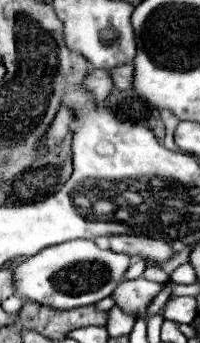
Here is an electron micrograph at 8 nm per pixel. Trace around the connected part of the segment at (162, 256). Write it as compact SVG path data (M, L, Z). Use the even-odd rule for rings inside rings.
M112 235L110 247L116 253L126 253L130 257L142 257L154 263L166 263L176 255L172 245L158 241L158 239L142 237L142 235Z

